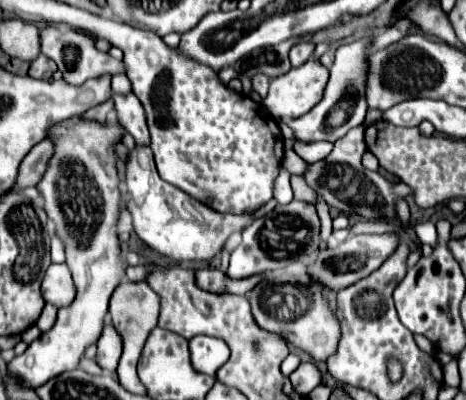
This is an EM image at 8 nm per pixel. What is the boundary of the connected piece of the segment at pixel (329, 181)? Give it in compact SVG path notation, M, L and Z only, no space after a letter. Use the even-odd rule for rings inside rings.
M363 125L351 129L351 133L347 133L345 137L335 141L333 151L317 161L317 163L309 163L307 171L305 171L305 181L307 185L317 191L325 203L329 207L339 209L341 213L353 213L371 221L397 221L397 211L395 211L395 203L399 199L407 199L413 197L413 189L405 183L393 183L389 179L385 179L381 173L369 171L361 165L361 153L365 153L367 145L363 141ZM335 181L335 187L333 187Z

